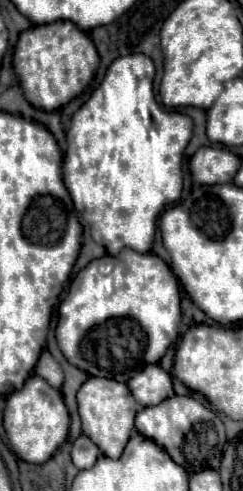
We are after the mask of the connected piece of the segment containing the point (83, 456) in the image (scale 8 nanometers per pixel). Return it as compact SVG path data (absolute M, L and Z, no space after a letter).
M81 435L81 437L75 439L73 449L71 449L71 459L73 459L73 465L77 469L89 469L89 467L93 467L99 455L101 455L99 447L89 437Z

